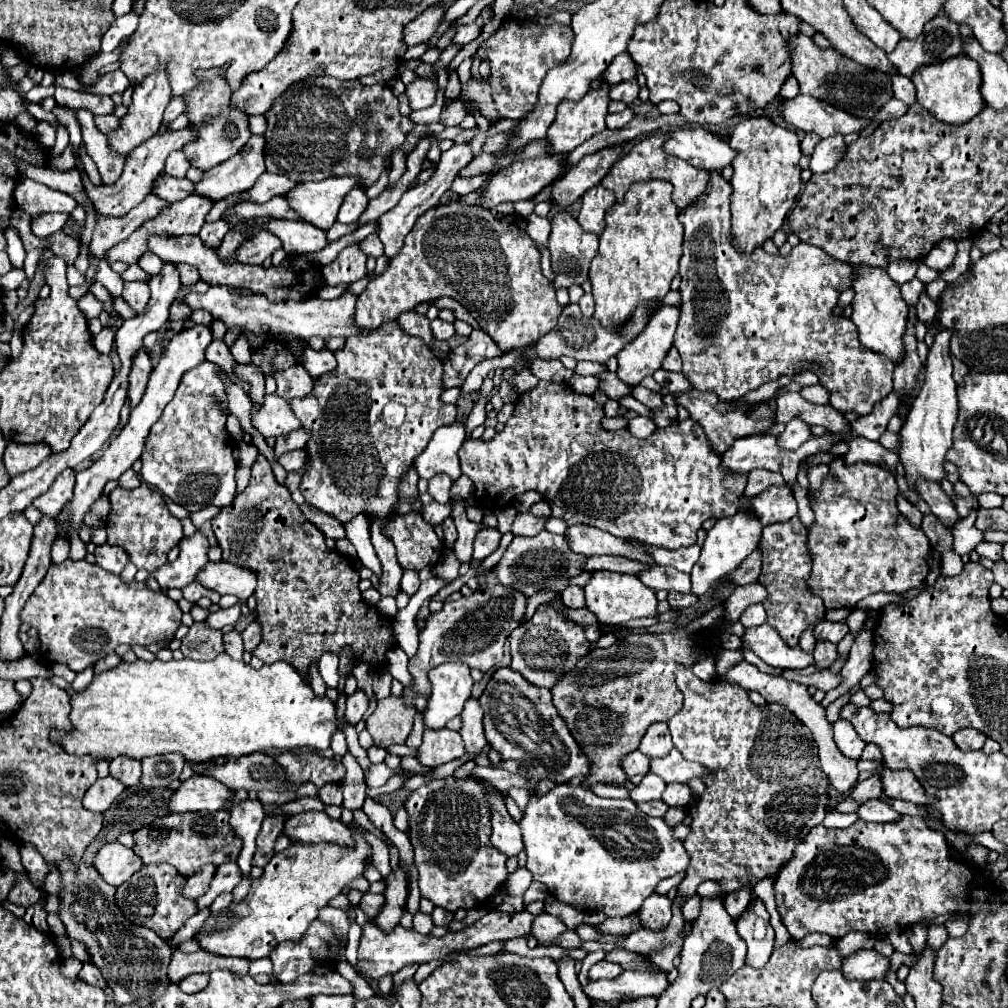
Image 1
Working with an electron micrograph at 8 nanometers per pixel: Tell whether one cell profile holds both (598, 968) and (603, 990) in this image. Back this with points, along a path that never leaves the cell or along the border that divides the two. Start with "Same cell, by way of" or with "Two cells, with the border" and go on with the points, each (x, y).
Two cells, with the border (590, 980), (613, 980), (616, 979), (619, 975), (621, 975), (621, 973), (623, 973), (624, 970)

